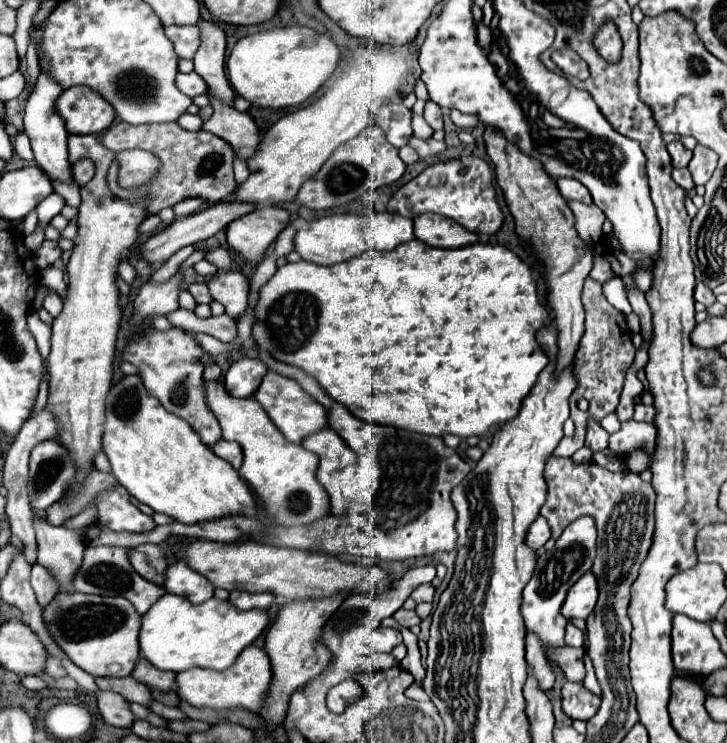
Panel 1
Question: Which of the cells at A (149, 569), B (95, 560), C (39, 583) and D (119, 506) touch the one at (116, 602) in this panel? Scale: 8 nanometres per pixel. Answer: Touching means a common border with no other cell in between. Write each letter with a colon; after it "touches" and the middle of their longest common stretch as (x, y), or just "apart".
A: apart
B: touches (112, 596)
C: touches (50, 602)
D: apart

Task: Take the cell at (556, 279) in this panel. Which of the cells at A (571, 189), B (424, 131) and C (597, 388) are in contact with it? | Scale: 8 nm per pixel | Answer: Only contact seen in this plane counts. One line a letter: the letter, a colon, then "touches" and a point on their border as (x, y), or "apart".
A: touches (560, 191)
B: apart
C: touches (583, 319)

